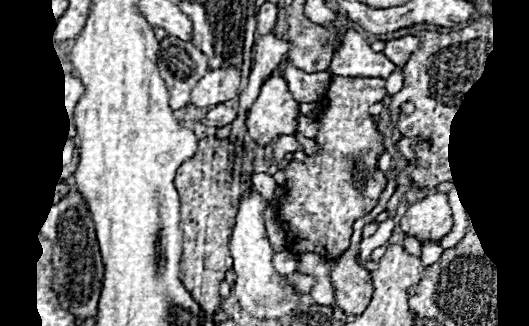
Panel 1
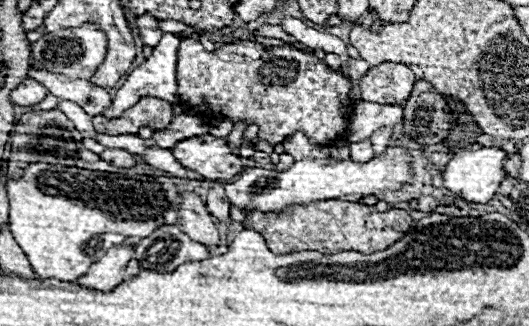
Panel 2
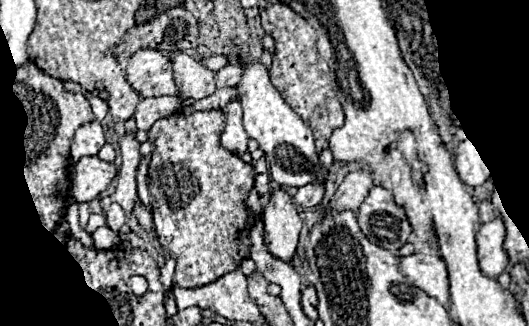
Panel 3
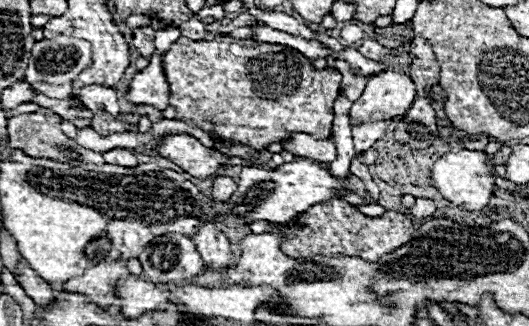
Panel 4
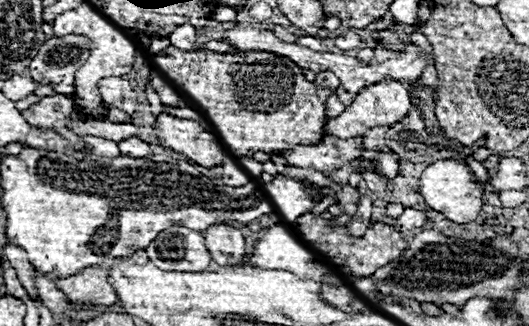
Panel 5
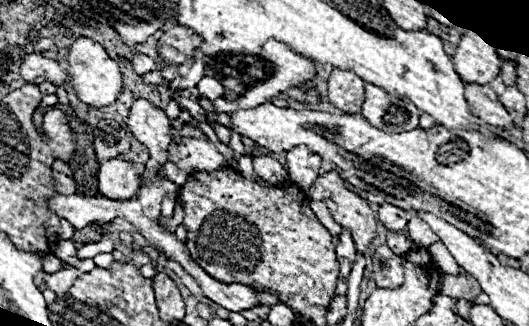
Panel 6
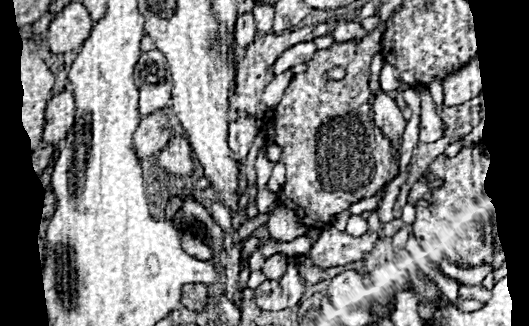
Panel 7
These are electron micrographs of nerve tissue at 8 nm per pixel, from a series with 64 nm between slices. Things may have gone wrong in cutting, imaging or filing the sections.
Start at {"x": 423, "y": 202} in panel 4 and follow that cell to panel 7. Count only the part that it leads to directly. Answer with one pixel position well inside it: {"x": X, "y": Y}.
{"x": 229, "y": 316}

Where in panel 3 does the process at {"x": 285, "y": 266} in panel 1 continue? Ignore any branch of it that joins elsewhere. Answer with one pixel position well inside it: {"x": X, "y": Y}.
{"x": 228, "y": 76}

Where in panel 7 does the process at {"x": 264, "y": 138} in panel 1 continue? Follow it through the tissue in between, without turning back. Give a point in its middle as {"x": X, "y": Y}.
{"x": 254, "y": 72}

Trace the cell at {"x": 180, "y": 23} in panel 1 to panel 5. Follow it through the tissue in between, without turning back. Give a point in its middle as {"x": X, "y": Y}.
{"x": 91, "y": 287}

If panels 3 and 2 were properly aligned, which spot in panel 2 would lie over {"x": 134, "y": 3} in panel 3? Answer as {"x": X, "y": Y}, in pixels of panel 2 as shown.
{"x": 460, "y": 96}

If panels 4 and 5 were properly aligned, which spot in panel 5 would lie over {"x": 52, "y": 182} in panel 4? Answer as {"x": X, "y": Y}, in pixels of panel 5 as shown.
{"x": 62, "y": 173}

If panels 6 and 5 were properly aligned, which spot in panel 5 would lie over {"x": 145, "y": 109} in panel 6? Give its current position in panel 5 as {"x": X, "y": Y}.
{"x": 385, "y": 179}

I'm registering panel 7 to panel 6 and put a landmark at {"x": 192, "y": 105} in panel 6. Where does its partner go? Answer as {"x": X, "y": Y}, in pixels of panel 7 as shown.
{"x": 244, "y": 258}

